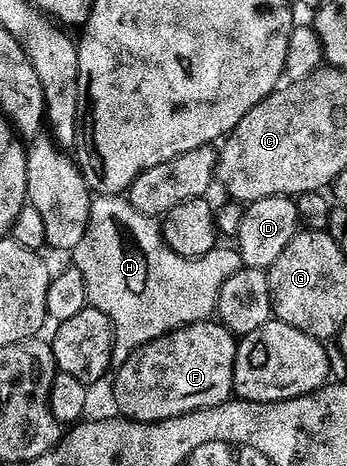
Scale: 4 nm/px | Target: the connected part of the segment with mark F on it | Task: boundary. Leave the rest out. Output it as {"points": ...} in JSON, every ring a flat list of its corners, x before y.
{"points":[[214,319,198,321,176,329,146,346,133,359,125,362,118,373,118,390,114,397,123,418,143,423,167,421,205,409,215,409,234,397,234,368,238,354,238,341,225,325]]}

